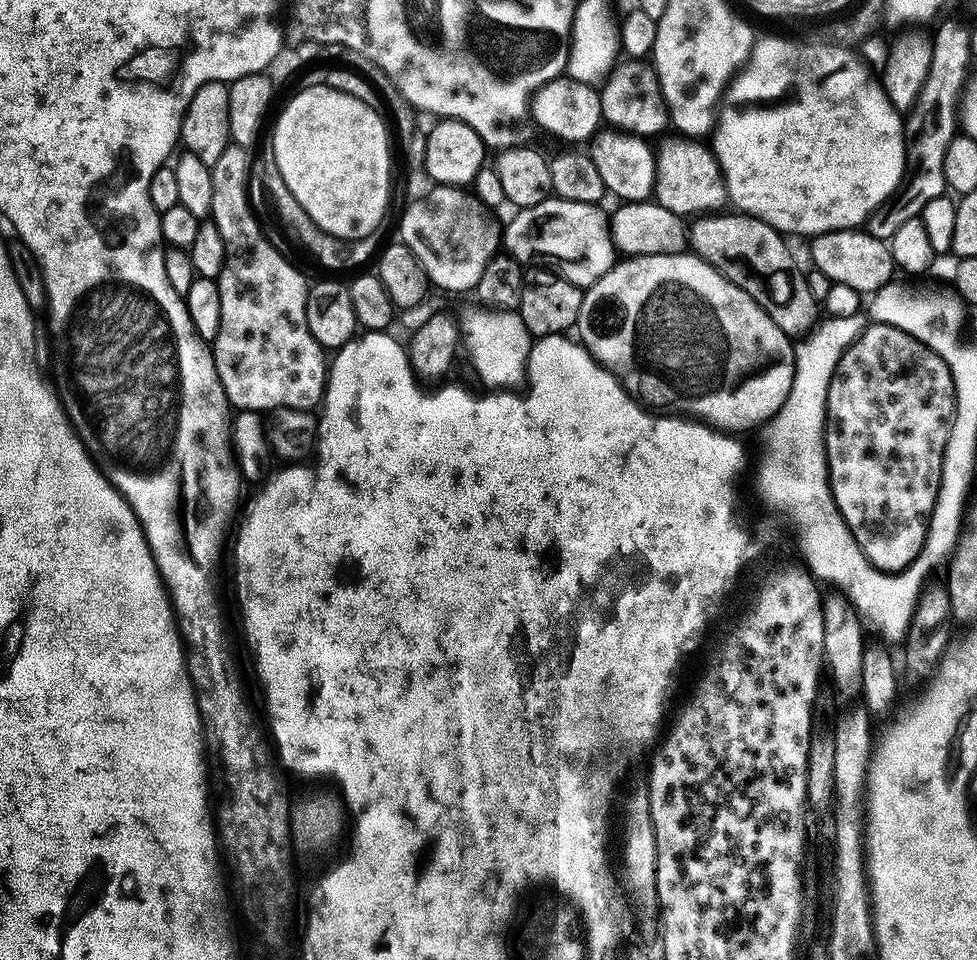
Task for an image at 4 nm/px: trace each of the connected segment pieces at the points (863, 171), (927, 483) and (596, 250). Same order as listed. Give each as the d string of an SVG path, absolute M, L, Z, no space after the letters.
M764 36L755 41L748 63L732 77L718 108L714 131L710 136L710 147L716 161L720 163L720 173L728 187L731 207L743 215L753 216L782 234L793 232L796 236L811 238L823 232L837 232L843 228L859 229L867 221L869 214L889 196L899 189L904 179L904 138L905 121L902 114L890 102L883 83L864 69L864 64L855 56L853 49L831 42L825 44L803 44L800 40L787 40L784 36Z
M869 323L864 331L856 337L854 343L842 354L842 358L834 370L832 381L828 387L828 418L824 422L824 449L828 455L828 481L832 487L832 496L836 499L838 510L842 514L846 526L850 526L858 546L866 554L868 561L876 568L881 568L883 572L900 572L906 566L910 566L910 562L914 562L914 558L918 558L918 554L922 550L924 539L928 533L928 519L932 517L934 502L938 498L940 479L942 478L942 454L946 450L946 438L950 434L952 415L955 409L954 378L950 374L946 362L942 362L942 358L938 358L938 354L934 354L934 350L930 350L925 344L918 342L918 338L914 338L906 331L894 326Z
M549 198L538 202L538 206L521 208L515 213L509 224L502 228L502 244L507 255L512 256L521 266L536 264L541 269L555 272L563 280L568 280L574 286L585 290L602 278L617 263L618 253L612 243L610 220L599 203L587 204L586 202L566 201L559 198Z

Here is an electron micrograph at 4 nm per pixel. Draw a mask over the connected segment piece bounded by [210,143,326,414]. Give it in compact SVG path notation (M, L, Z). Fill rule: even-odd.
M229 143L228 148L222 150L218 162L210 165L214 182L210 219L218 226L218 234L222 234L224 243L224 265L216 280L222 302L222 318L210 349L218 378L233 409L245 408L248 412L267 414L282 408L312 410L324 399L326 352L314 338L314 334L310 334L310 326L306 326L309 281L304 281L303 274L264 237L264 232L252 213L252 204L248 201L248 175L252 172L252 154L247 148Z

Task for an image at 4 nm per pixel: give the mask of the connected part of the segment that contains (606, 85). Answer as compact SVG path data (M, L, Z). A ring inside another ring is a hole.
M628 58L622 62L617 63L612 71L604 80L602 87L599 89L600 94L600 114L605 121L608 120L613 129L630 132L633 136L641 138L653 138L665 127L669 127L670 121L668 118L668 107L664 104L664 95L660 89L660 83L656 77L656 69L652 67L651 63L645 62L640 58Z

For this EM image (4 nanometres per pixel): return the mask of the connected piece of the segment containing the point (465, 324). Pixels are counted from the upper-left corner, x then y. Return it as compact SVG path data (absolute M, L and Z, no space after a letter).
M477 309L470 311L460 322L461 343L470 356L477 376L490 390L508 390L516 386L512 384L521 385L527 375L529 350L534 343L531 332L526 330L517 311Z

